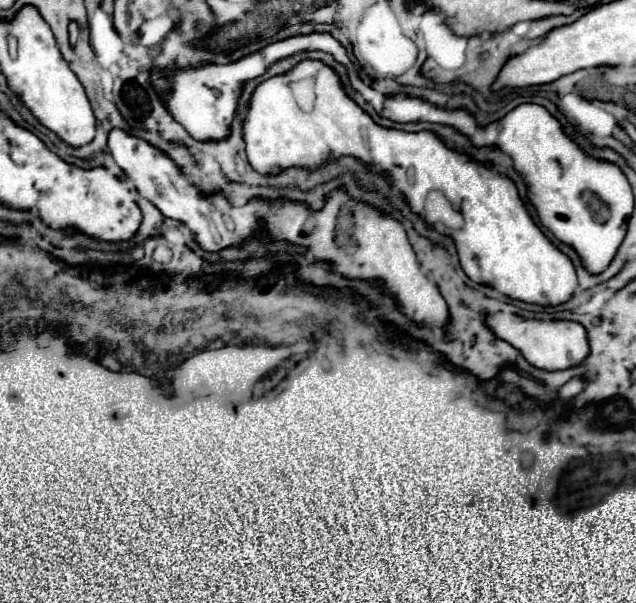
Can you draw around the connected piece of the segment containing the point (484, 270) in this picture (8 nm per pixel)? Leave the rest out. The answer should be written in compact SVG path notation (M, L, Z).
M302 60L290 72L260 82L248 100L242 134L248 162L262 174L278 174L288 166L316 168L328 158L350 154L372 164L376 172L386 172L416 214L422 214L426 194L440 190L464 214L464 228L442 232L454 238L462 270L474 282L486 282L500 294L540 306L562 304L574 294L578 282L570 258L534 224L514 182L502 170L448 148L430 130L404 132L376 124L346 94L334 68L320 60Z

